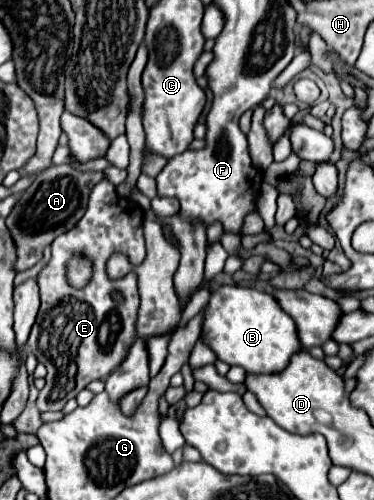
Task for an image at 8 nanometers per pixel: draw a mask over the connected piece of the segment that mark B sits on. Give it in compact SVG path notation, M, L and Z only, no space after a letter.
M223 285L211 293L211 301L205 311L203 337L221 361L243 367L247 375L271 375L281 373L289 365L291 357L303 351L295 321L273 297L275 295L271 293L237 285Z

